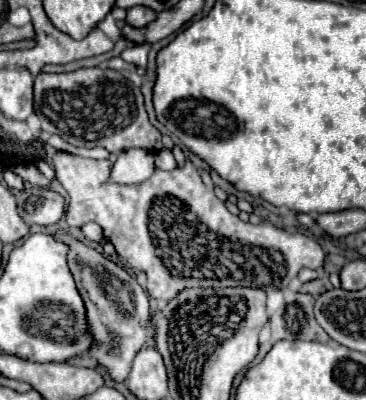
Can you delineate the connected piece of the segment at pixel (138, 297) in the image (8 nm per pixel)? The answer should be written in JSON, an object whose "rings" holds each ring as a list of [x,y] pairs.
{"rings":[[[56,230],[52,236],[54,240],[60,240],[68,246],[68,266],[84,298],[88,310],[88,326],[94,336],[90,356],[96,356],[98,362],[108,368],[110,376],[122,382],[130,374],[130,366],[136,352],[144,344],[150,344],[154,340],[154,332],[146,328],[146,320],[150,320],[148,292],[130,274],[126,274],[124,268],[108,260],[92,246],[70,236],[66,230]]]}

